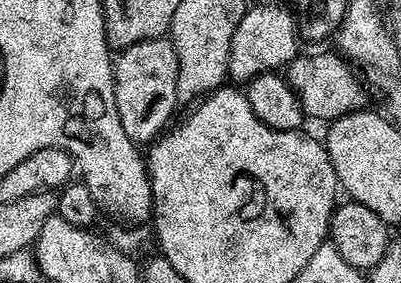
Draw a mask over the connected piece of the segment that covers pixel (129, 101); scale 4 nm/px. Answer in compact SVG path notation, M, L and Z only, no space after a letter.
M162 36L126 46L118 54L121 55L116 55L115 58L113 87L119 124L123 124L123 132L127 132L132 142L152 143L170 125L169 117L172 116L173 109L178 109L179 106L179 60L175 56L175 48L168 37Z

